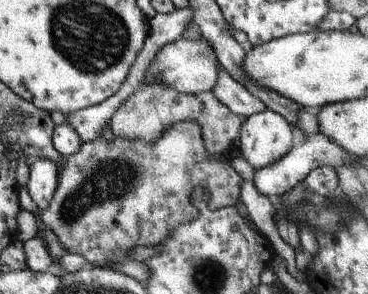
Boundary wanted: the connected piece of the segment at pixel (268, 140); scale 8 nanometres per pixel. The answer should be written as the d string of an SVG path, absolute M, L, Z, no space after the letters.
M270 109L245 118L239 130L241 158L253 169L280 160L294 145L289 122Z

